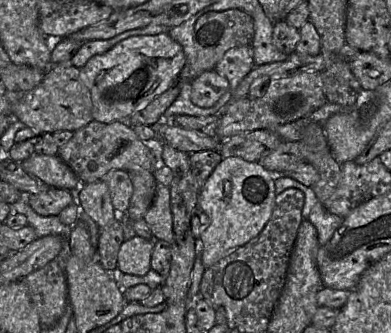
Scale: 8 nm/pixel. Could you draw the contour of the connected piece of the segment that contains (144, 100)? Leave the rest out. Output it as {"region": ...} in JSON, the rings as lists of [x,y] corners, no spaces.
{"region":[[[168,33],[132,36],[122,40],[104,54],[91,57],[81,68],[81,77],[90,92],[93,119],[104,123],[128,122],[128,118],[134,112],[146,107],[177,81],[185,62],[182,46]]]}

